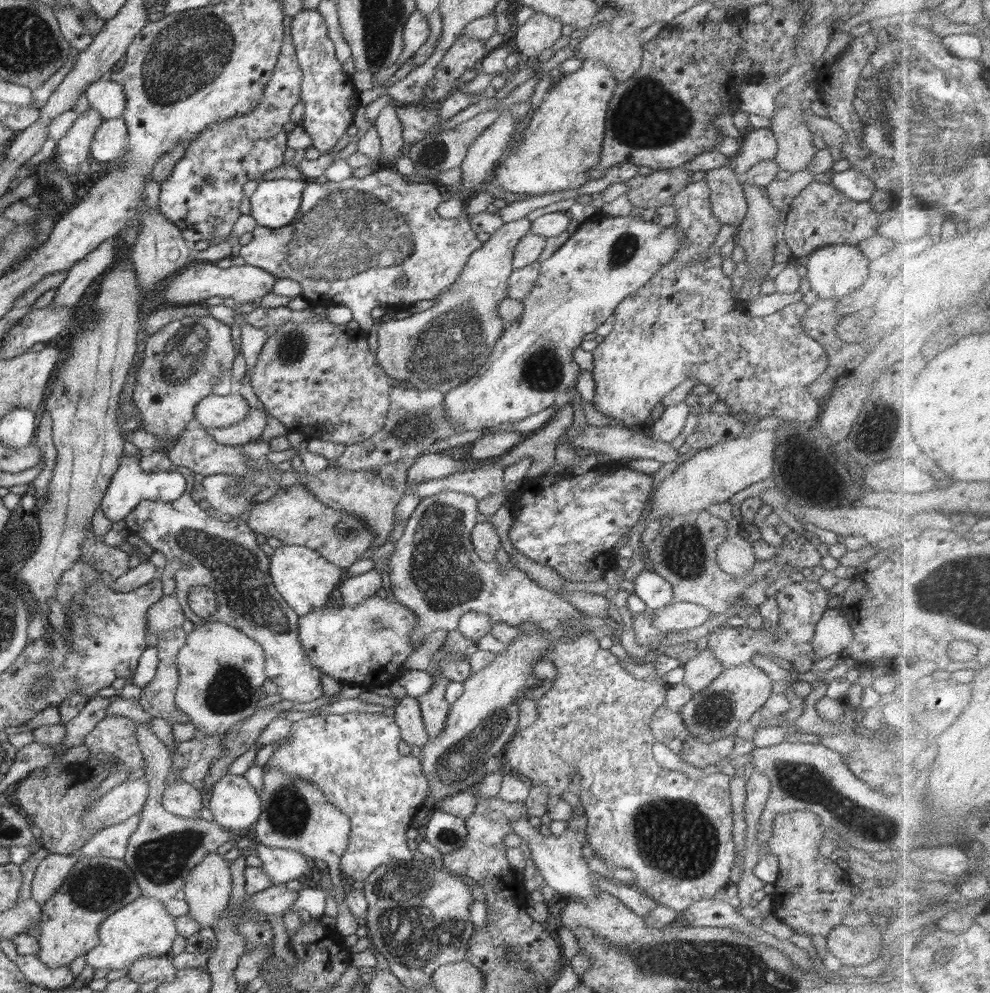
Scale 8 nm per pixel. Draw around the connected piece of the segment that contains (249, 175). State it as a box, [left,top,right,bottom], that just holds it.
[159,16,302,243]

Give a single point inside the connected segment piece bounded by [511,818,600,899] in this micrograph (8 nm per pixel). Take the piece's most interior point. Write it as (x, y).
(560, 861)

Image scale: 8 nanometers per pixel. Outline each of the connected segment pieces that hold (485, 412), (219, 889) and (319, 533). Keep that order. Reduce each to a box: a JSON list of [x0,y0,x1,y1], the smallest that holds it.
[[445,214,687,431],[183,852,232,928],[247,485,373,569]]

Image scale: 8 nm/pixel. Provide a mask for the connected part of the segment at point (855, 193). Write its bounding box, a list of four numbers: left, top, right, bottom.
[831,168,876,202]

